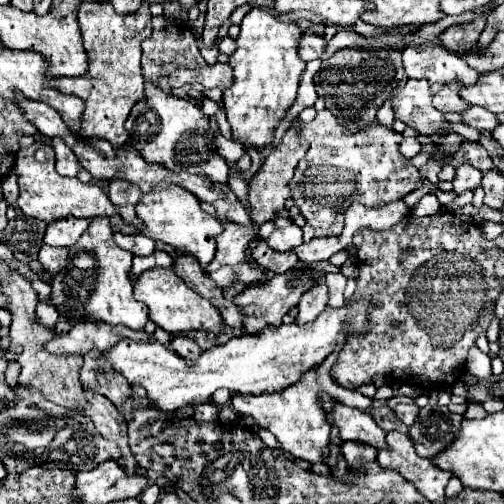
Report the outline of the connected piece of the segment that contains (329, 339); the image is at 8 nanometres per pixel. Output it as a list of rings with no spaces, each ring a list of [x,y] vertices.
[[[360,298],[360,300],[346,300],[344,306],[340,308],[332,308],[326,306],[326,310],[312,322],[298,326],[298,324],[280,324],[278,328],[264,328],[262,334],[256,336],[240,336],[240,338],[232,338],[222,346],[212,346],[208,350],[204,350],[200,354],[200,358],[196,358],[194,362],[182,358],[180,354],[176,354],[174,350],[170,350],[168,346],[160,344],[160,342],[132,342],[128,338],[122,338],[116,346],[112,346],[110,350],[102,352],[96,362],[98,364],[110,364],[114,372],[122,374],[130,386],[142,386],[148,394],[148,400],[154,408],[170,414],[170,412],[178,412],[184,406],[194,406],[194,404],[204,404],[212,400],[212,394],[220,388],[230,390],[232,394],[262,394],[262,392],[272,392],[272,390],[284,390],[296,382],[302,380],[304,372],[312,370],[314,366],[320,366],[334,350],[338,344],[346,344],[348,338],[352,336],[364,336],[368,334],[368,310],[370,310],[372,300],[368,298]]]

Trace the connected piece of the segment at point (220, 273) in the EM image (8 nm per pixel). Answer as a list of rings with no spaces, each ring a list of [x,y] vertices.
[[[224,266],[224,268],[216,270],[216,272],[206,272],[206,274],[216,282],[216,288],[220,288],[220,290],[232,288],[232,284],[234,284],[234,280],[236,280],[234,270],[232,270],[230,266]]]

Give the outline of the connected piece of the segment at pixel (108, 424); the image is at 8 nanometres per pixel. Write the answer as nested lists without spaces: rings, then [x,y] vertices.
[[[86,394],[86,398],[88,398],[86,414],[92,418],[100,436],[106,438],[108,442],[114,442],[120,448],[120,452],[122,452],[120,464],[128,476],[134,476],[138,470],[138,464],[132,458],[134,454],[128,446],[128,434],[126,434],[128,426],[124,422],[120,422],[120,412],[108,398],[104,398],[100,394]]]

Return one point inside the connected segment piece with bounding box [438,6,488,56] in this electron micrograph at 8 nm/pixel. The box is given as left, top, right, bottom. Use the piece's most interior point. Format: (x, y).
(460, 38)

